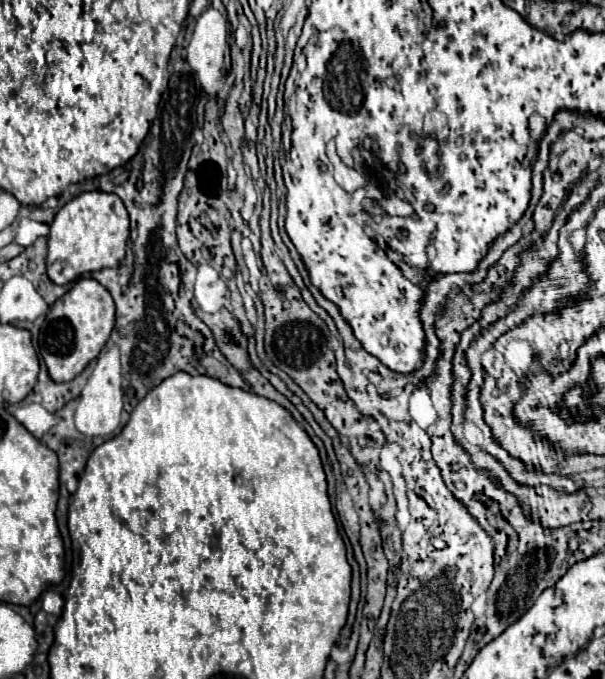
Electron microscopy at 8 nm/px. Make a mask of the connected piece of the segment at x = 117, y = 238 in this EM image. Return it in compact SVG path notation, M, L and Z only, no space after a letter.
M83 192L75 200L67 202L57 214L55 220L49 226L49 236L47 236L47 276L55 284L71 284L79 276L103 270L103 268L117 268L121 260L125 258L125 244L129 238L129 214L117 194L107 194L107 192Z

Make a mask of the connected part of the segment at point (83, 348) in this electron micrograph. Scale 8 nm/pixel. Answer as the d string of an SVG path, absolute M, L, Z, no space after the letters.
M79 278L47 312L39 332L39 354L55 382L73 380L103 350L115 324L115 304L105 286L93 278Z

